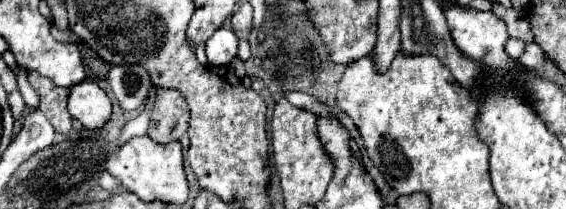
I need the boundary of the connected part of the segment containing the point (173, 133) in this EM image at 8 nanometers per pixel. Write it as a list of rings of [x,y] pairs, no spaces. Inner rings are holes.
[[[155,90],[155,104],[151,110],[149,136],[155,142],[173,142],[179,140],[189,128],[189,110],[185,98],[179,90]]]

